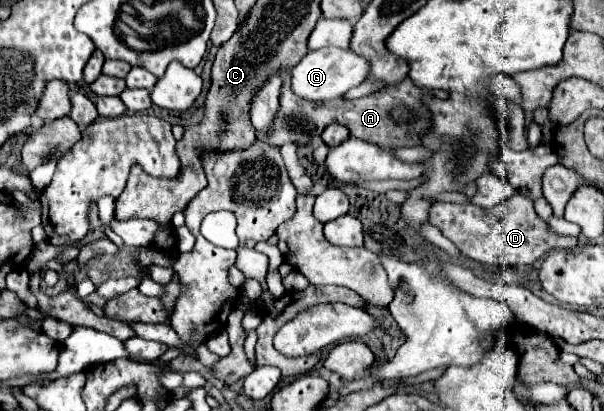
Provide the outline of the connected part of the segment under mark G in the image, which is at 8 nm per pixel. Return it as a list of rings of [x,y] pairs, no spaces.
[[[321,48],[307,52],[305,58],[291,70],[291,90],[307,102],[329,102],[341,98],[353,86],[365,80],[365,58],[341,48]]]

